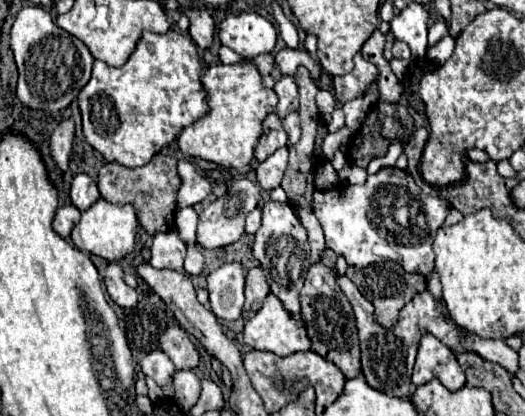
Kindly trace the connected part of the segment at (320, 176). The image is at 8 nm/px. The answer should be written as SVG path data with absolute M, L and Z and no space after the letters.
M331 163L319 165L315 171L315 187L317 189L331 189L333 185L337 185L337 173L335 173L333 165Z

